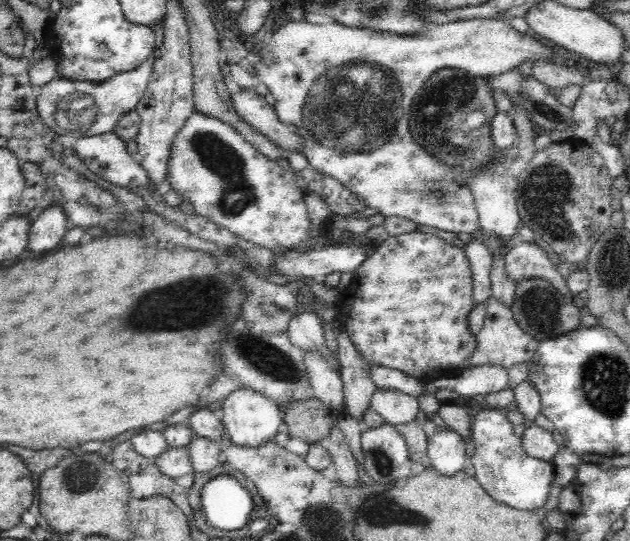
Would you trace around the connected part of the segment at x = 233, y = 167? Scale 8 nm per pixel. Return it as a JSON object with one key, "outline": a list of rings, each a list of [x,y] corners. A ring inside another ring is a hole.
{"outline":[[[201,113],[191,114],[184,127],[175,133],[169,147],[167,183],[171,191],[193,205],[195,214],[228,229],[239,239],[245,239],[269,251],[297,250],[311,239],[311,216],[305,203],[305,192],[300,189],[295,173],[278,162],[267,159],[233,127],[219,119]]]}

